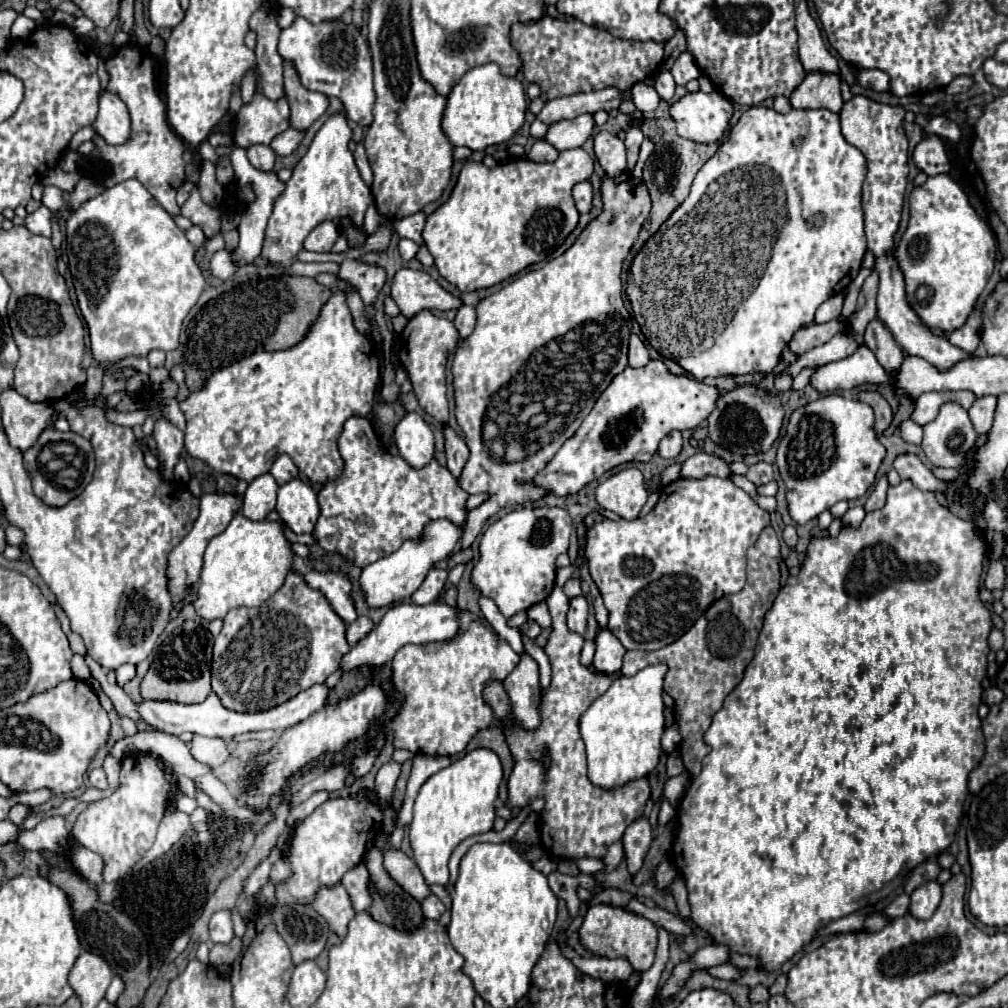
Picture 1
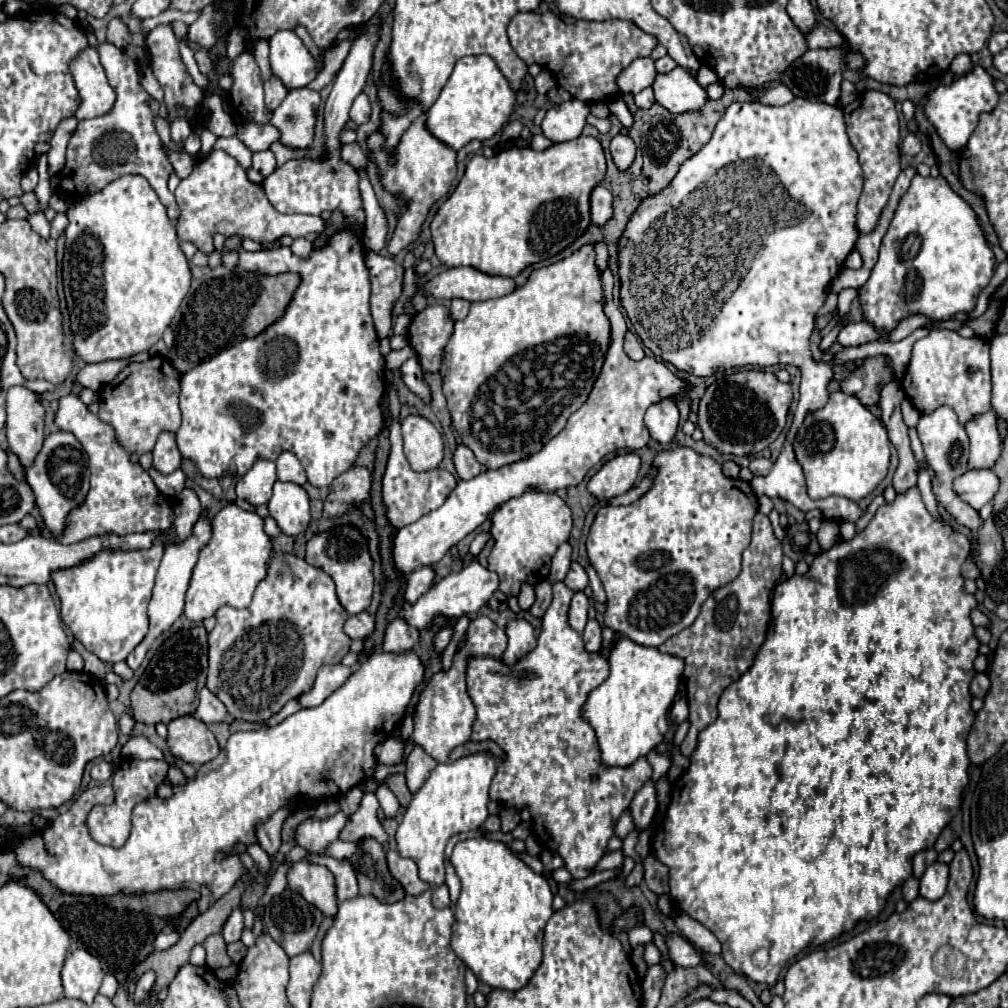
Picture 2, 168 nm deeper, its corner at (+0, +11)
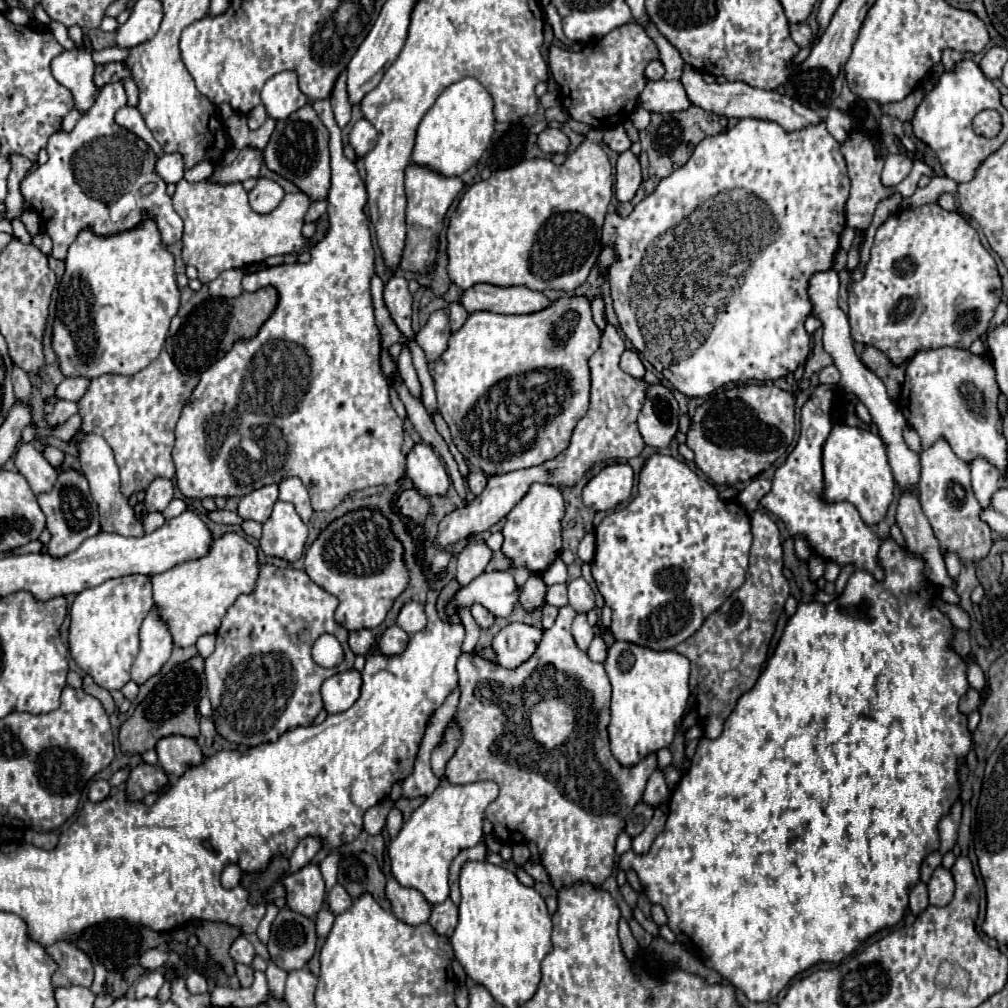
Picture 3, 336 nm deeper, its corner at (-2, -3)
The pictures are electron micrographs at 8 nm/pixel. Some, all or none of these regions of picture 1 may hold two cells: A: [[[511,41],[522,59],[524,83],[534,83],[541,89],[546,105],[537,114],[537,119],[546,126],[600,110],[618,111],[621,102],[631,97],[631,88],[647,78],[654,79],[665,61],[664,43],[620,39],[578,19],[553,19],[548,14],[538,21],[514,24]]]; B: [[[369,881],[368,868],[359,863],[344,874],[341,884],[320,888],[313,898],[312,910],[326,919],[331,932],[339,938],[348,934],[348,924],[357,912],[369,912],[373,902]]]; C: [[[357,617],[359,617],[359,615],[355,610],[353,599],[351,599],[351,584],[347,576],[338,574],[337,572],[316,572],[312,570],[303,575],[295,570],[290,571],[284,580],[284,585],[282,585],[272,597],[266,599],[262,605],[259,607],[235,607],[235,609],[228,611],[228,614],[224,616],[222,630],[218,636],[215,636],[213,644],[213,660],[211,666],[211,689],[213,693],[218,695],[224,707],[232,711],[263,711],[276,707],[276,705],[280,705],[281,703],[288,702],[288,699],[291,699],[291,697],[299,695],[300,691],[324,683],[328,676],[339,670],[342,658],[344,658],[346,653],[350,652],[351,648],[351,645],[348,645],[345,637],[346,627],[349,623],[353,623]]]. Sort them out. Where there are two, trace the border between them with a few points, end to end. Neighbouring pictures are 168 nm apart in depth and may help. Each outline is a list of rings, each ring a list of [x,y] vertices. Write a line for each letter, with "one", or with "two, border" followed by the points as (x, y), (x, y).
A: two, border (630, 90), (623, 91), (613, 86), (605, 86), (599, 90), (576, 92), (546, 102)
B: two, border (341, 884), (351, 900), (353, 908), (357, 911)
C: two, border (304, 575), (304, 581), (321, 593), (331, 609), (347, 625)

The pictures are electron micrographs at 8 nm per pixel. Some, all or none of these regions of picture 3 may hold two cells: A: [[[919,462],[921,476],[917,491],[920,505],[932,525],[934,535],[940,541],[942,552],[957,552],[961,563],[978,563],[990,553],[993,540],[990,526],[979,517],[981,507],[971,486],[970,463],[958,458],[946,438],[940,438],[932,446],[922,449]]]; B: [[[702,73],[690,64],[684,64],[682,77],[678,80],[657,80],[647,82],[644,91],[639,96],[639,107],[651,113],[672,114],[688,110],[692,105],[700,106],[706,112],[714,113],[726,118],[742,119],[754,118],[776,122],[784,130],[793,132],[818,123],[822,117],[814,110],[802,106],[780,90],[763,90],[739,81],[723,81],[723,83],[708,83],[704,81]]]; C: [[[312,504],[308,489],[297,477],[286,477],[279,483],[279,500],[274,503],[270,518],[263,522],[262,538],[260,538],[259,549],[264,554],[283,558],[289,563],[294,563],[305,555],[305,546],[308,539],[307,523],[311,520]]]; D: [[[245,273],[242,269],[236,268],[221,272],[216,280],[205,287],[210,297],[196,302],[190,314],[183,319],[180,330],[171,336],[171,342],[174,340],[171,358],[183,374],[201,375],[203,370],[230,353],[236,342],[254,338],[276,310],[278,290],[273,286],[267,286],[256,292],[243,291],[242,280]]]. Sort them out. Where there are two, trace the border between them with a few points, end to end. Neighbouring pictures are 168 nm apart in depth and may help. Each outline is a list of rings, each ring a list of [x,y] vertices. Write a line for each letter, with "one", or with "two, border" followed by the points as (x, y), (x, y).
A: one
B: two, border (680, 79), (683, 90), (692, 104)
C: two, border (279, 500), (289, 501), (294, 506), (299, 517), (306, 523)
D: two, border (243, 291), (235, 297), (210, 296)

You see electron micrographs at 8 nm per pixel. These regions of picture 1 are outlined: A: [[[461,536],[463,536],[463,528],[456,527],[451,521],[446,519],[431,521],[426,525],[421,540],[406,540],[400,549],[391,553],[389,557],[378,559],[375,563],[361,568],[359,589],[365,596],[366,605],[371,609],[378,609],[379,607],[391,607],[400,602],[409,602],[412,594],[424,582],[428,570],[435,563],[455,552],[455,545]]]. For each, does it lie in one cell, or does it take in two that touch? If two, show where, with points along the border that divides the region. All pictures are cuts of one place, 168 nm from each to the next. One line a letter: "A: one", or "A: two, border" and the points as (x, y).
A: one

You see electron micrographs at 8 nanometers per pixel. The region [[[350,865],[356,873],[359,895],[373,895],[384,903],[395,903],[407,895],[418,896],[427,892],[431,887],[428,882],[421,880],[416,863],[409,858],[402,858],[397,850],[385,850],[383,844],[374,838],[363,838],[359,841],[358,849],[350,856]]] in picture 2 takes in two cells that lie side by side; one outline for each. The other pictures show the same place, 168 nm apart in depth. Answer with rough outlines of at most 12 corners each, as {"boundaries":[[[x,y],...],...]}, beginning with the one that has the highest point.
{"boundaries":[[[363,838],[350,856],[359,895],[395,903],[407,895],[387,850]],[[387,850],[387,866],[406,895],[431,887],[421,880],[416,863]]]}

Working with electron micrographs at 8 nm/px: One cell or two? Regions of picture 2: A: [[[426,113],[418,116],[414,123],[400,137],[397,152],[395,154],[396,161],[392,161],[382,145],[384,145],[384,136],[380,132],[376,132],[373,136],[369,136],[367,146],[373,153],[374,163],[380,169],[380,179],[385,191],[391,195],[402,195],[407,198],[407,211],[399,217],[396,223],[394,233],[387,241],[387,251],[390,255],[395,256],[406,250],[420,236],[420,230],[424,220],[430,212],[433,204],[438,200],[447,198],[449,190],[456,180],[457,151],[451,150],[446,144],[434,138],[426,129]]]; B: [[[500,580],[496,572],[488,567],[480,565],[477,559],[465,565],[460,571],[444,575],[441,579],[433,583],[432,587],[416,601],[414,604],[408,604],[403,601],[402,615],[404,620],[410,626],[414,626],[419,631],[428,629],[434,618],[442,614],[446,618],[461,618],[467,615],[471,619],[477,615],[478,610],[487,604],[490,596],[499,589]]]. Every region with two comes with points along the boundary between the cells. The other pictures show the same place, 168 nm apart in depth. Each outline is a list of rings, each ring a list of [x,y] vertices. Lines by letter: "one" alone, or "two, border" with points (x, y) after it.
A: one
B: one

